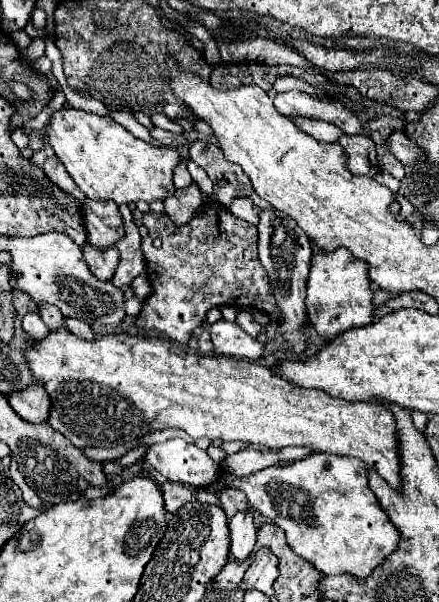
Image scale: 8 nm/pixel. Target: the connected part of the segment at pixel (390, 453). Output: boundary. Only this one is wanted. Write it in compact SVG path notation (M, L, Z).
M51 330L45 338L41 340L33 340L35 346L25 348L25 358L27 364L31 368L31 374L41 380L43 388L47 390L47 394L51 396L51 416L47 418L49 426L55 428L57 432L61 432L63 436L67 436L71 440L73 446L77 448L87 448L87 446L95 446L95 448L113 448L119 444L129 444L135 440L141 440L143 436L155 432L155 430L165 430L165 428L179 428L185 430L191 438L199 440L199 438L207 438L207 440L221 440L221 442L245 442L249 446L255 448L267 448L267 450L279 450L285 446L307 446L315 452L329 452L329 454L339 454L339 456L353 456L359 458L367 464L367 468L375 470L393 490L401 492L401 452L399 452L399 434L397 434L397 424L395 424L395 416L389 408L379 406L379 404L371 404L371 402L347 402L343 398L333 398L329 394L323 394L321 390L305 390L305 388L295 388L293 384L289 384L287 380L283 380L281 376L275 376L269 368L257 364L257 362L249 362L249 360L241 360L241 358L227 358L227 356L209 356L209 354L201 354L201 352L185 352L179 344L167 340L167 338L155 338L155 336L139 336L139 334L105 334L105 336L95 336L95 340L81 340L73 334L69 334L67 330Z

